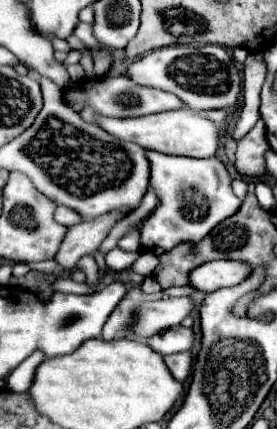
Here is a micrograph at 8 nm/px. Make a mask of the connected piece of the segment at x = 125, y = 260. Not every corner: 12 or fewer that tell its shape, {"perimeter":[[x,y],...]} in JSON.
{"perimeter":[[115,247],[105,255],[113,271],[133,265],[141,253]]}

